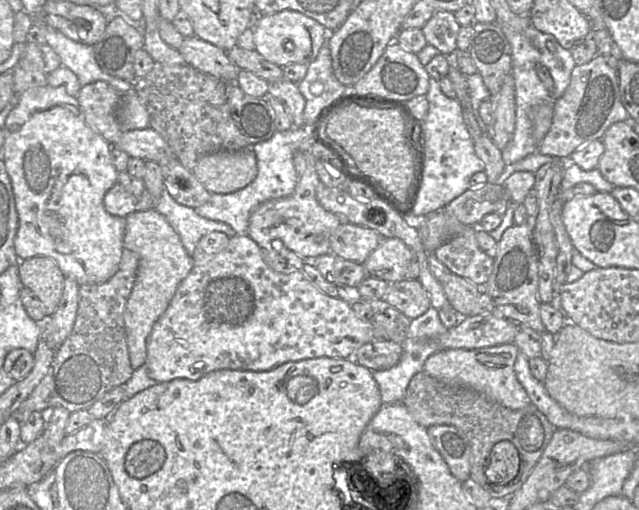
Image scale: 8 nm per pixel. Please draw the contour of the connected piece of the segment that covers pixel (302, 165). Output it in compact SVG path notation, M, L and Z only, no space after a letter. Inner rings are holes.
M310 150L295 152L293 162L297 184L294 192L289 196L271 199L260 204L250 215L247 235L260 248L269 246L274 239L279 239L288 249L302 258L331 252L330 237L342 220L338 215L326 210L317 200L316 187L320 179L315 168L316 160Z

